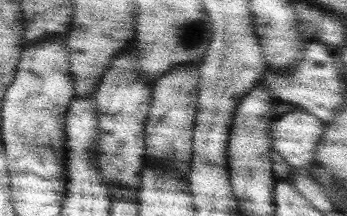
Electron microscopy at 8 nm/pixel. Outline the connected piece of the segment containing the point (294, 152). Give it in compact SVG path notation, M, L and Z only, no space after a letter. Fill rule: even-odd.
M300 108L283 113L283 117L274 123L276 153L293 168L307 168L314 161L325 124Z

